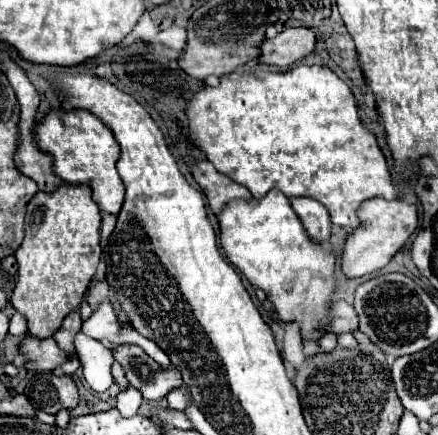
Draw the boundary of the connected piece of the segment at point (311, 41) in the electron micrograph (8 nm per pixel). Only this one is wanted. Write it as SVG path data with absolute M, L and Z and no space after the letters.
M287 27L277 37L261 43L261 61L267 65L287 67L315 51L317 37L309 27Z

